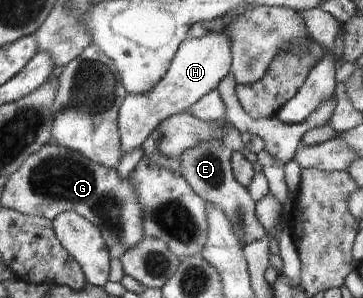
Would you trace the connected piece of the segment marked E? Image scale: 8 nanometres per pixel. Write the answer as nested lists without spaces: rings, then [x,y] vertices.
[[[227,123],[226,130],[220,140],[209,140],[198,144],[196,147],[186,150],[178,158],[180,175],[185,179],[185,182],[189,183],[189,186],[197,193],[198,197],[201,197],[205,202],[217,205],[229,217],[234,225],[235,236],[243,245],[267,237],[266,230],[256,219],[255,201],[249,196],[247,189],[235,180],[232,173],[231,155],[235,151],[244,152],[245,149],[242,133],[233,125]]]

